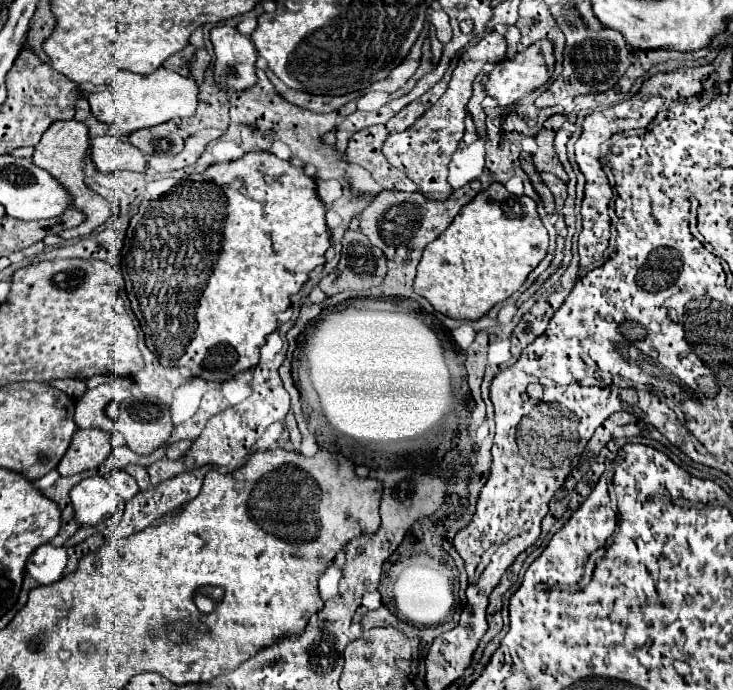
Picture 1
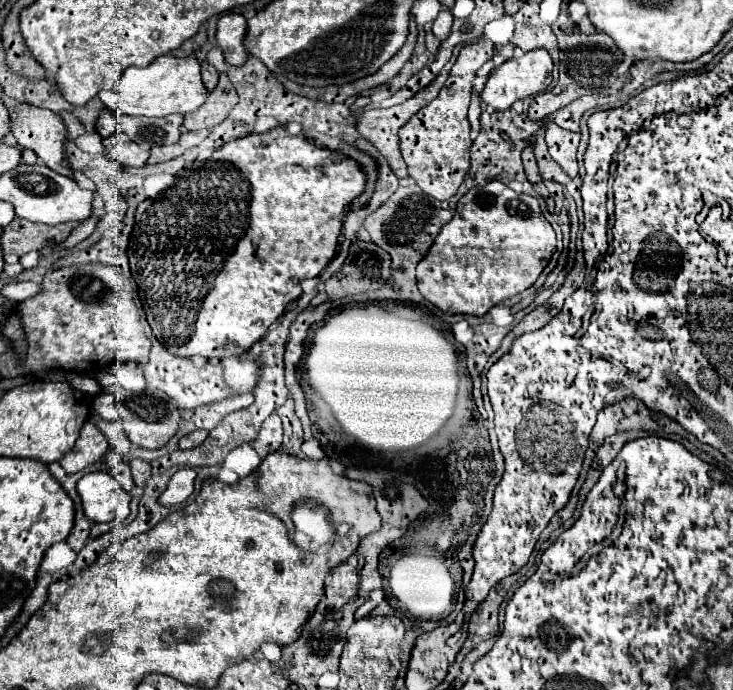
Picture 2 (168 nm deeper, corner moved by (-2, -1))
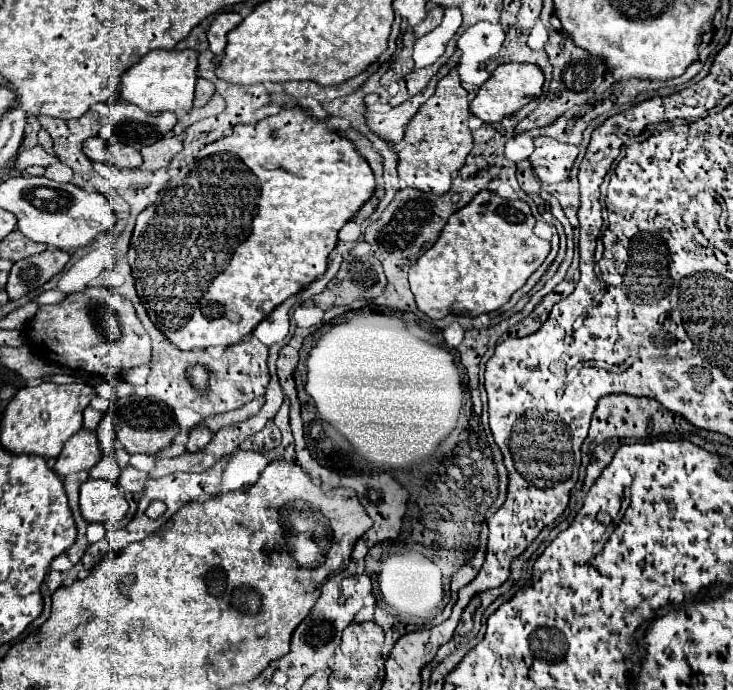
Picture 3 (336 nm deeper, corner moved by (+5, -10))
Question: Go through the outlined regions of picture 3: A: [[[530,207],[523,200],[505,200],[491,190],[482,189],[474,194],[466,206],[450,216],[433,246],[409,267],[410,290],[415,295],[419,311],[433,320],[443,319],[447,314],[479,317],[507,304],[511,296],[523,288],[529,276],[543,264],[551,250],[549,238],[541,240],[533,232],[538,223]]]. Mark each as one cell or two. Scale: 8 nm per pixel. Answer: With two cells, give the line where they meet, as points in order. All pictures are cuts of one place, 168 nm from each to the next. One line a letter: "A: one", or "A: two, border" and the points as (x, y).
A: one

